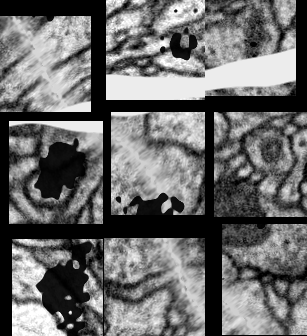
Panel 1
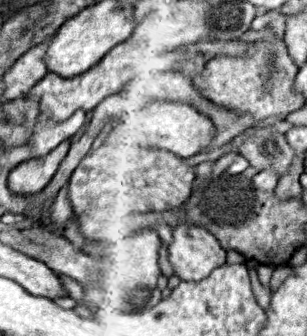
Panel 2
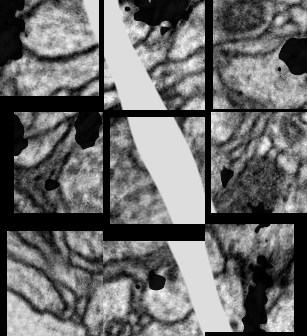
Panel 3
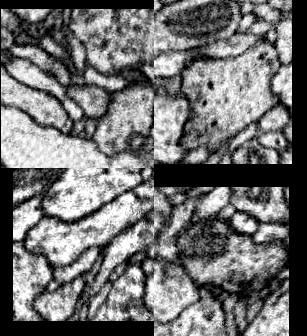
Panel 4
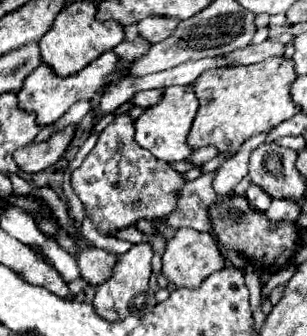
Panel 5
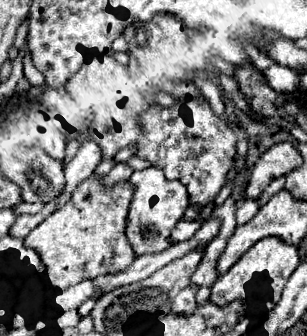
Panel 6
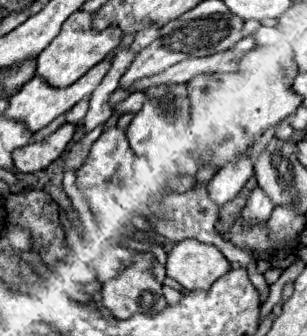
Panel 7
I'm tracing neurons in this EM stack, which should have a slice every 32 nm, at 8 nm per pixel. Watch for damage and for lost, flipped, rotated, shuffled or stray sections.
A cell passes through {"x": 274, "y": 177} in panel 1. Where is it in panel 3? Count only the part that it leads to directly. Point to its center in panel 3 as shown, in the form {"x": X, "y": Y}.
{"x": 289, "y": 162}

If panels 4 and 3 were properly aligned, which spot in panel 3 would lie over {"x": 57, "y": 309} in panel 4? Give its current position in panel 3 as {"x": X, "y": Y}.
{"x": 32, "y": 153}

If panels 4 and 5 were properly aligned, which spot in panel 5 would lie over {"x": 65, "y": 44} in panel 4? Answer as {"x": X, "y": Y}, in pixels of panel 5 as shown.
{"x": 64, "y": 199}

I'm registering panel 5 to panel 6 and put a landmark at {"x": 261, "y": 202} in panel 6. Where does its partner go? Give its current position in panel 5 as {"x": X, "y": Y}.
{"x": 63, "y": 118}

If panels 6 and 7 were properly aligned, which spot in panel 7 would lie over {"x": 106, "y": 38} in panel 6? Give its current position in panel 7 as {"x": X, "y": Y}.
{"x": 185, "y": 303}

